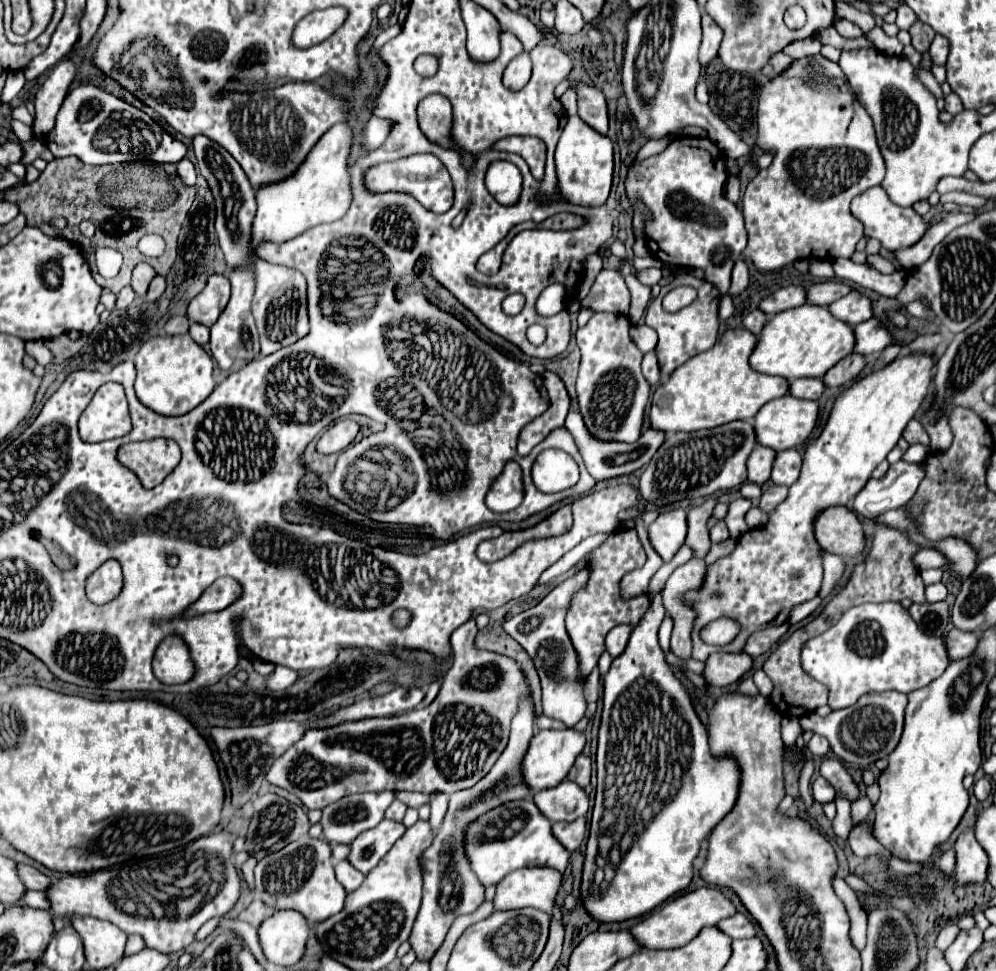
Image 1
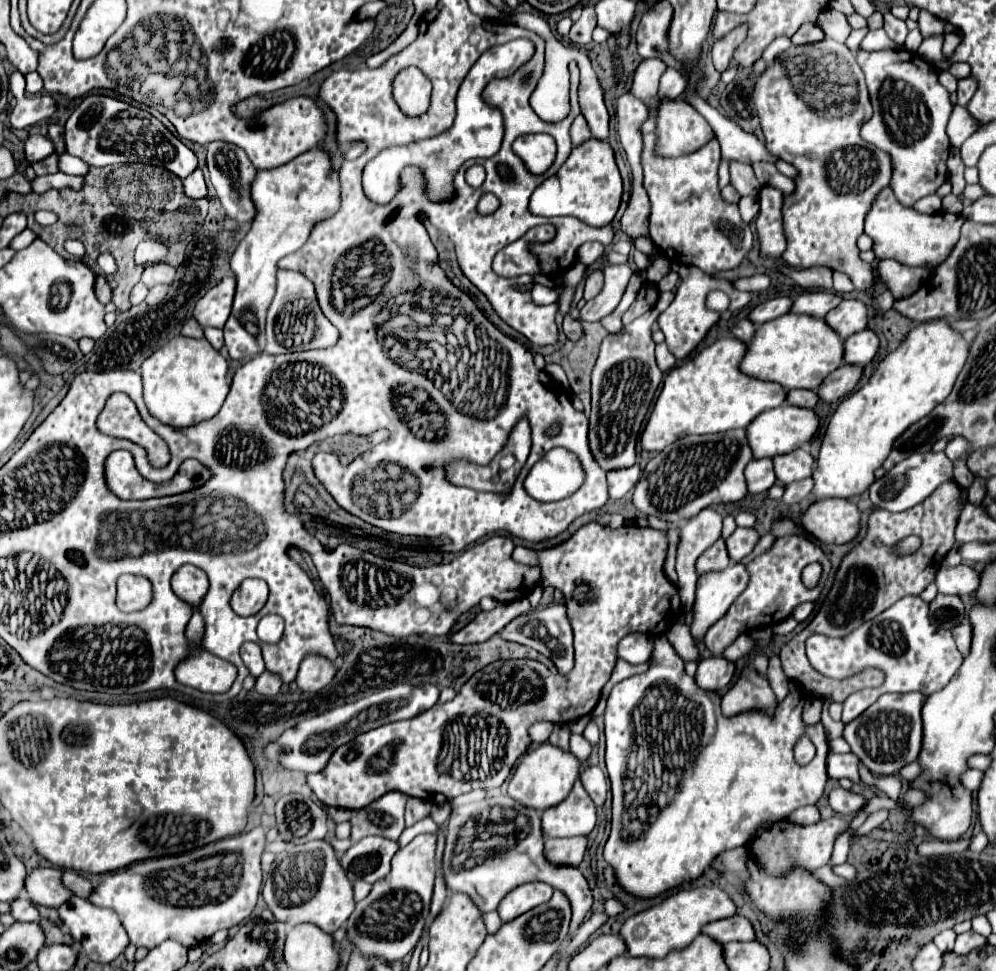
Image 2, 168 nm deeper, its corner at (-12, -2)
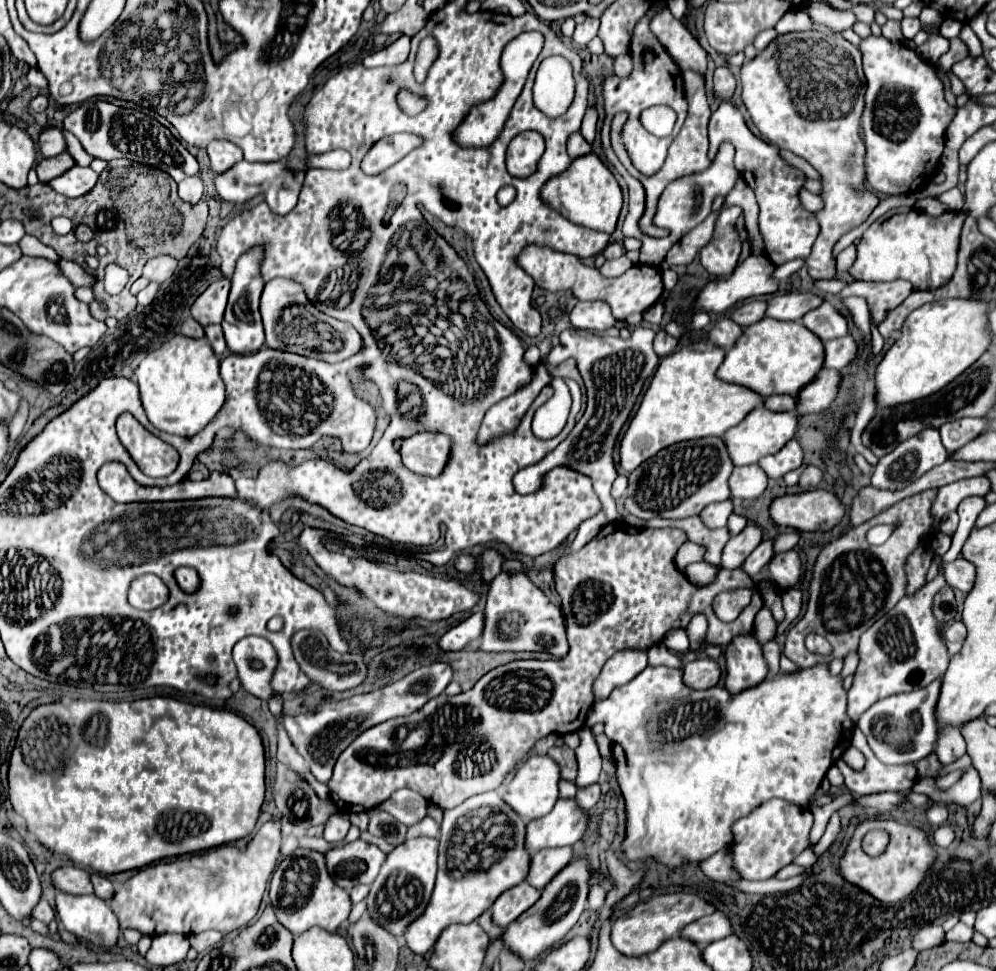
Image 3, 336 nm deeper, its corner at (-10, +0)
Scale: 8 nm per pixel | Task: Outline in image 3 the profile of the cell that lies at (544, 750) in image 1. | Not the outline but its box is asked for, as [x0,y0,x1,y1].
[502,755,560,821]

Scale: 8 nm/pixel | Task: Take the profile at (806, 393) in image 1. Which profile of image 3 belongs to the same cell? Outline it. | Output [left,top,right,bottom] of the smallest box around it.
[766,395,796,411]

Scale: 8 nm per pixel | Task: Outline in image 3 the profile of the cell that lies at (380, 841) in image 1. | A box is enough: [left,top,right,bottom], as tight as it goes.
[326,839,386,891]

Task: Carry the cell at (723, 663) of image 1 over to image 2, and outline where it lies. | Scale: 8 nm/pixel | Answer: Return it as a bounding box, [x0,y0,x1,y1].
[694,657,734,691]

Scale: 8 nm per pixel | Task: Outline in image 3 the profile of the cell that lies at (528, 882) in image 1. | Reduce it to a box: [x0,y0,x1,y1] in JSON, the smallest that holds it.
[492,883,542,929]

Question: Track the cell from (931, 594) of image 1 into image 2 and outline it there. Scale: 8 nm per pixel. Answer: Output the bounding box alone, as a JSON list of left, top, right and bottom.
[936,563,980,595]

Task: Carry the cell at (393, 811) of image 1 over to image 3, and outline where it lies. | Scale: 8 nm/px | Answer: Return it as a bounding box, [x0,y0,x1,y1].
[382,789,428,825]

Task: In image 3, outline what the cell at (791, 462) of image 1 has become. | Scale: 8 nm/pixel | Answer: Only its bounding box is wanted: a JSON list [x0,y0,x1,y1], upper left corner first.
[758,439,804,479]

